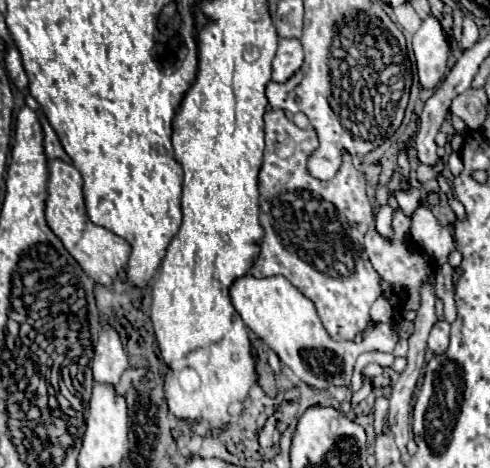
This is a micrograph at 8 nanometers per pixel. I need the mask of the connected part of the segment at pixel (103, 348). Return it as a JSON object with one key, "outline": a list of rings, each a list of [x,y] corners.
{"outline":[[[104,324],[94,348],[94,364],[92,364],[94,380],[116,386],[126,366],[128,356],[124,352],[120,334],[110,324]]]}

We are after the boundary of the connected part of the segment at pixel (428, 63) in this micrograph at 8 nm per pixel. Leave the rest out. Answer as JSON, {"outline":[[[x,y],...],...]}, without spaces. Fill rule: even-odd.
{"outline":[[[430,16],[422,22],[420,30],[414,34],[412,40],[414,56],[416,56],[416,68],[420,86],[424,90],[436,88],[444,76],[446,76],[446,62],[448,62],[448,44],[442,34],[438,18]]]}

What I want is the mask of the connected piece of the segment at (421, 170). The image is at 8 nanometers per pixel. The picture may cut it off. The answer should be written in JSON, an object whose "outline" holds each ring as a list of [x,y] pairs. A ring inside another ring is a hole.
{"outline":[[[420,164],[416,168],[416,178],[420,182],[426,182],[428,178],[436,178],[438,174],[440,174],[440,166],[424,166],[424,164]]]}

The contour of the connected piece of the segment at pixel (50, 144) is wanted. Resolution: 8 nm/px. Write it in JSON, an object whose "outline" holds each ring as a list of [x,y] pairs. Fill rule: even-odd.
{"outline":[[[38,112],[38,114],[40,114],[40,120],[42,120],[42,128],[44,128],[44,148],[46,148],[48,158],[50,158],[50,160],[60,158],[60,160],[64,160],[64,162],[70,162],[70,156],[64,152],[64,148],[62,148],[62,144],[60,144],[60,140],[58,140],[56,132],[52,130],[52,126],[48,124],[48,120],[44,118],[42,112]]]}

